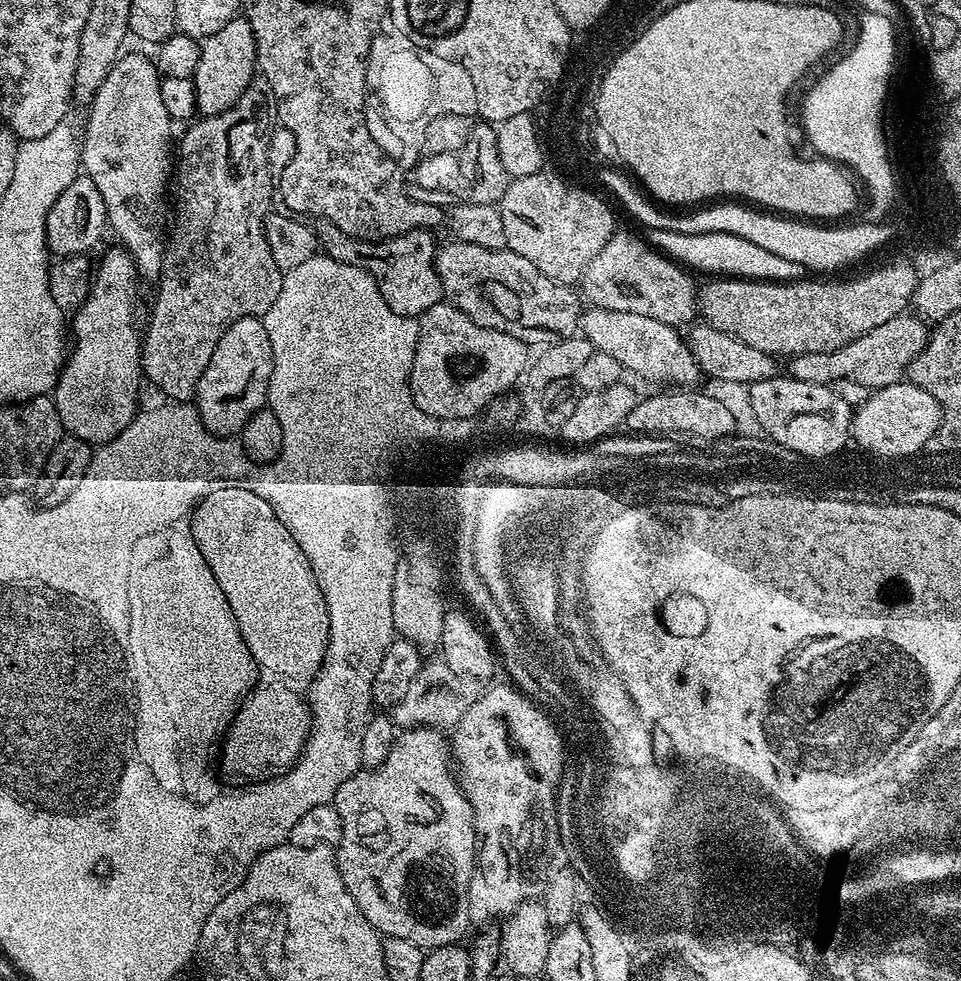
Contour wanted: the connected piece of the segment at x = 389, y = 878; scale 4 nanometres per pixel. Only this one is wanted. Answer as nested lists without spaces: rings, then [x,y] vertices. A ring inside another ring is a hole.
[[[415,727],[401,731],[392,741],[386,762],[377,768],[364,768],[350,778],[346,778],[342,786],[338,786],[334,801],[338,818],[342,820],[340,841],[334,846],[336,865],[338,874],[342,874],[342,882],[346,882],[346,890],[350,890],[350,898],[358,902],[358,910],[366,914],[366,922],[370,922],[370,926],[374,926],[381,937],[406,938],[406,942],[414,942],[414,946],[425,950],[457,943],[461,939],[459,936],[470,927],[468,894],[470,881],[474,876],[474,865],[478,860],[478,837],[476,828],[472,824],[472,807],[464,797],[464,791],[460,788],[457,777],[450,767],[450,748],[446,743],[445,733],[443,736],[440,732],[443,731],[439,727]]]

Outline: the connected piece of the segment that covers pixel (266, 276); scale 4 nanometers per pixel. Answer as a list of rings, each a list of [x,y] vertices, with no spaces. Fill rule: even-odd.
[[[256,87],[247,88],[238,98],[238,102],[234,102],[234,106],[230,106],[213,116],[206,116],[189,123],[185,127],[189,128],[185,130],[184,137],[180,140],[180,148],[178,144],[178,155],[174,160],[176,221],[173,224],[171,221],[170,224],[170,235],[166,240],[164,261],[160,267],[158,281],[160,289],[156,292],[156,305],[152,308],[152,317],[148,320],[148,333],[143,333],[142,336],[142,351],[140,353],[140,367],[147,383],[149,380],[164,395],[164,398],[172,402],[188,402],[195,397],[200,376],[206,370],[206,366],[214,354],[214,346],[218,346],[221,334],[231,324],[238,322],[238,318],[263,317],[264,313],[270,310],[270,306],[274,306],[274,298],[278,298],[278,290],[282,290],[284,272],[278,266],[278,262],[274,262],[274,254],[270,252],[270,246],[264,237],[264,219],[270,214],[271,208],[268,207],[271,206],[272,200],[274,204],[274,177],[268,171],[268,139],[274,127],[274,104],[269,93],[263,87],[260,87],[261,89]]]

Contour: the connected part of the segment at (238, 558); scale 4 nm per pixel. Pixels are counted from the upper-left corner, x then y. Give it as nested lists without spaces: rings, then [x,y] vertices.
[[[236,482],[225,483],[223,487],[221,492],[205,491],[192,509],[194,542],[198,542],[198,550],[202,550],[202,558],[206,558],[210,574],[214,574],[214,582],[222,586],[230,614],[234,614],[238,630],[244,631],[256,659],[269,671],[286,678],[307,680],[310,676],[315,680],[328,645],[328,607],[314,578],[314,570],[290,530],[286,530],[282,521],[273,518],[272,507],[266,498]]]

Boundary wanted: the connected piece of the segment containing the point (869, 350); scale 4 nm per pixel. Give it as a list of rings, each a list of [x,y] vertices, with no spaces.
[[[901,314],[890,318],[890,322],[882,322],[882,326],[874,326],[870,334],[862,334],[862,338],[854,338],[854,342],[838,350],[791,357],[787,361],[786,372],[798,382],[830,386],[838,378],[851,378],[853,382],[858,382],[870,390],[885,388],[891,384],[901,383],[905,379],[910,362],[918,358],[918,354],[926,346],[929,335],[929,325],[921,317],[915,314]]]

